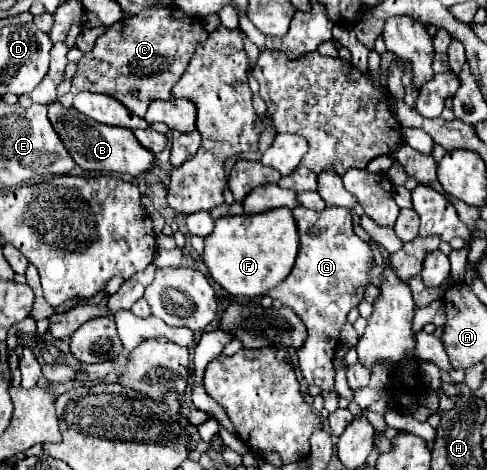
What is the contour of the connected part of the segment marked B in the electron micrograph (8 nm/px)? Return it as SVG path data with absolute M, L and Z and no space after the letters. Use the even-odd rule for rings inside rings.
M59 101L49 103L49 121L57 135L61 137L63 145L67 147L69 155L75 163L85 171L109 171L109 173L129 173L129 175L143 175L155 167L155 155L145 151L133 137L131 129L125 127L109 127L103 123L93 123L93 119L77 113L75 107L63 107Z

